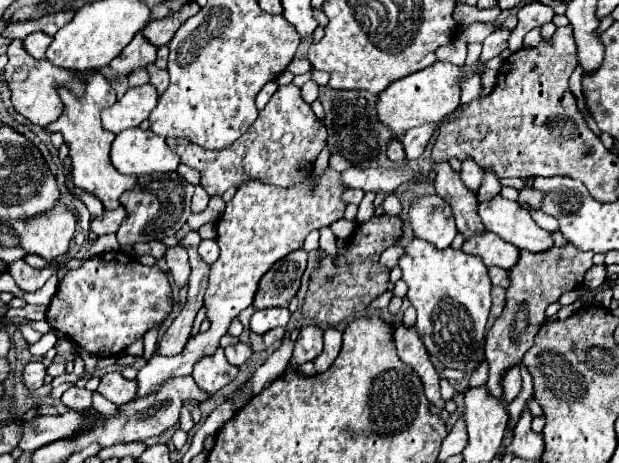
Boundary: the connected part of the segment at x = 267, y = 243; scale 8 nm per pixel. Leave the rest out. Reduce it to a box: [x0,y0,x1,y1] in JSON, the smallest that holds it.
[137,169,345,397]

